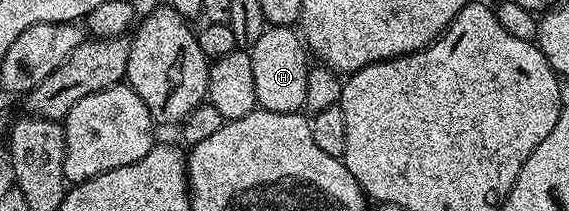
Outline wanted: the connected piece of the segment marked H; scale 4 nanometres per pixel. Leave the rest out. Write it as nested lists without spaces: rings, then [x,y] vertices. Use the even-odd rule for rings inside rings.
[[[268,26],[249,49],[253,61],[253,79],[257,105],[269,112],[300,112],[305,105],[305,90],[311,65],[302,36],[292,27]]]

